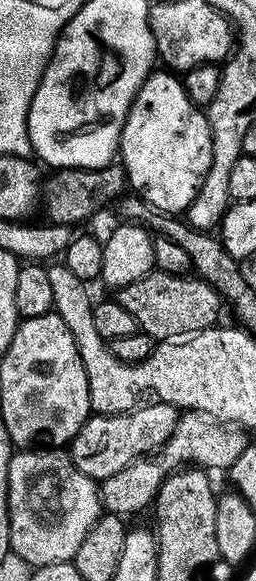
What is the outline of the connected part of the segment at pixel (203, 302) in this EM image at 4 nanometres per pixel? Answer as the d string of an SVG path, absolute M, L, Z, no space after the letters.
M151 271L136 283L128 283L124 288L117 290L116 299L120 303L122 313L126 317L136 319L139 330L154 338L155 342L173 341L188 337L191 333L203 333L205 329L213 329L219 324L218 316L224 309L221 295L199 276L161 271Z

